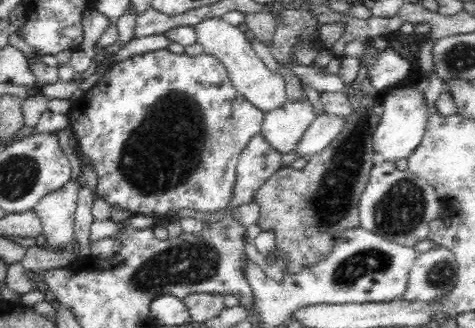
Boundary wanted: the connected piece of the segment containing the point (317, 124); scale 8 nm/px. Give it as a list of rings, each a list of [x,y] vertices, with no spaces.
[[[324,113],[317,115],[317,117],[312,121],[312,124],[306,129],[302,138],[303,140],[298,144],[297,154],[301,157],[310,158],[314,154],[320,153],[322,150],[325,150],[328,145],[330,145],[336,137],[344,130],[346,126],[346,120],[348,117],[333,115],[330,113]]]

